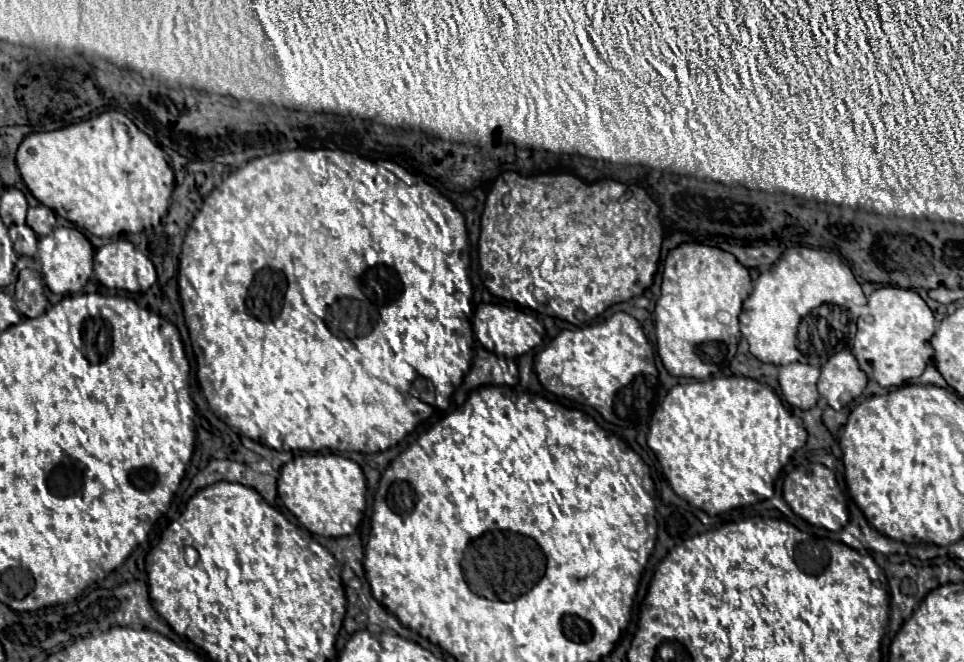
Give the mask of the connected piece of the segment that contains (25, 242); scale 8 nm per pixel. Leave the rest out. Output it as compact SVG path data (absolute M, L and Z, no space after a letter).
M22 224L22 226L10 226L10 238L12 238L14 250L18 254L24 254L24 256L34 256L36 254L38 236L26 224Z

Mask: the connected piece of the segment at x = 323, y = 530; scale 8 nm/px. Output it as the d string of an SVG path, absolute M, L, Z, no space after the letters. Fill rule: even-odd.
M338 453L296 456L282 466L278 478L278 496L284 506L302 526L318 536L337 538L354 533L362 520L366 491L366 478L360 466Z

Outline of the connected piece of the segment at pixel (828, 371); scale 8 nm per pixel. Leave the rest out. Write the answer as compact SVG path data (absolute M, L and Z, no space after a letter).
M850 350L834 354L824 366L818 378L818 392L826 402L840 410L862 394L866 388L866 374L860 370L856 356Z

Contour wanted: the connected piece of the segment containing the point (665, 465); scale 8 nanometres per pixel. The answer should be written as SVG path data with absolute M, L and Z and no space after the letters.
M714 376L705 380L689 380L674 386L653 412L648 432L648 446L660 460L662 472L672 490L692 506L710 516L732 508L748 506L774 496L774 482L782 466L796 450L806 444L808 432L798 416L784 408L782 400L766 384L742 376Z

